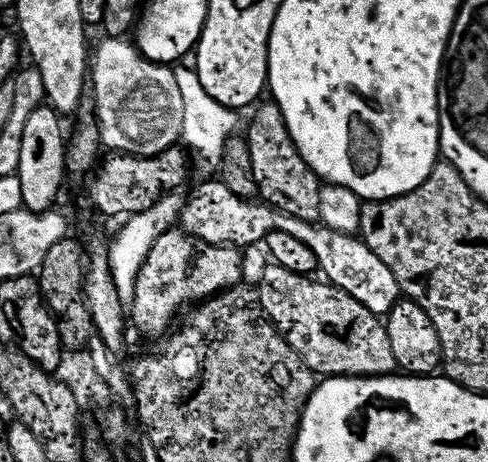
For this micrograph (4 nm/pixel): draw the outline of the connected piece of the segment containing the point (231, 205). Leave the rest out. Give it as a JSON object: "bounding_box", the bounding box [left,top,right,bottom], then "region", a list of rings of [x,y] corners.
{"bounding_box":[179,179,399,315],"region":[[[220,179],[203,182],[189,198],[187,196],[184,198],[179,210],[179,225],[186,233],[199,238],[204,244],[232,245],[234,247],[246,247],[245,245],[253,245],[256,241],[257,244],[264,242],[265,236],[271,231],[287,231],[287,235],[295,235],[295,239],[303,239],[307,243],[307,247],[311,247],[311,251],[315,251],[317,269],[320,272],[325,272],[322,273],[324,280],[338,285],[343,291],[347,291],[347,295],[359,299],[359,303],[363,303],[363,307],[367,307],[372,313],[378,315],[388,314],[389,308],[399,300],[395,275],[391,275],[387,263],[383,263],[383,259],[379,259],[379,255],[375,255],[375,251],[371,251],[371,247],[367,247],[360,236],[352,233],[340,233],[338,230],[333,230],[331,227],[317,221],[295,219],[295,215],[287,215],[261,199],[241,198],[231,191],[230,187],[225,186]]]}

